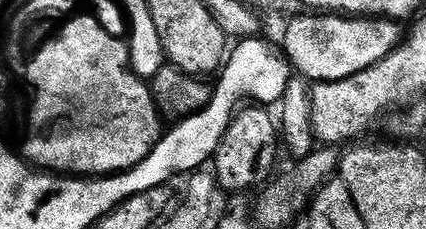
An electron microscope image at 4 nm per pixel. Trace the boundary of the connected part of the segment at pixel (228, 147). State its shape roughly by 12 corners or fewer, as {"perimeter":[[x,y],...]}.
{"perimeter":[[265,106],[235,110],[212,156],[217,186],[242,191],[274,167]]}

